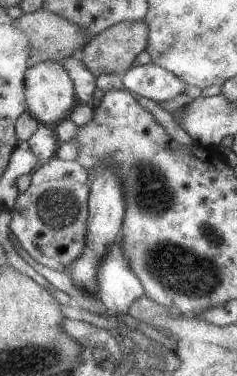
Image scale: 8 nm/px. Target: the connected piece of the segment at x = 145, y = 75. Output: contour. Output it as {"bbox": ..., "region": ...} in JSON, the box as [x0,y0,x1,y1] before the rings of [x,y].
{"bbox":[121,62,187,104],"region":[[[153,62],[132,67],[121,80],[130,92],[157,104],[186,93],[187,89],[187,84],[182,79]]]}

